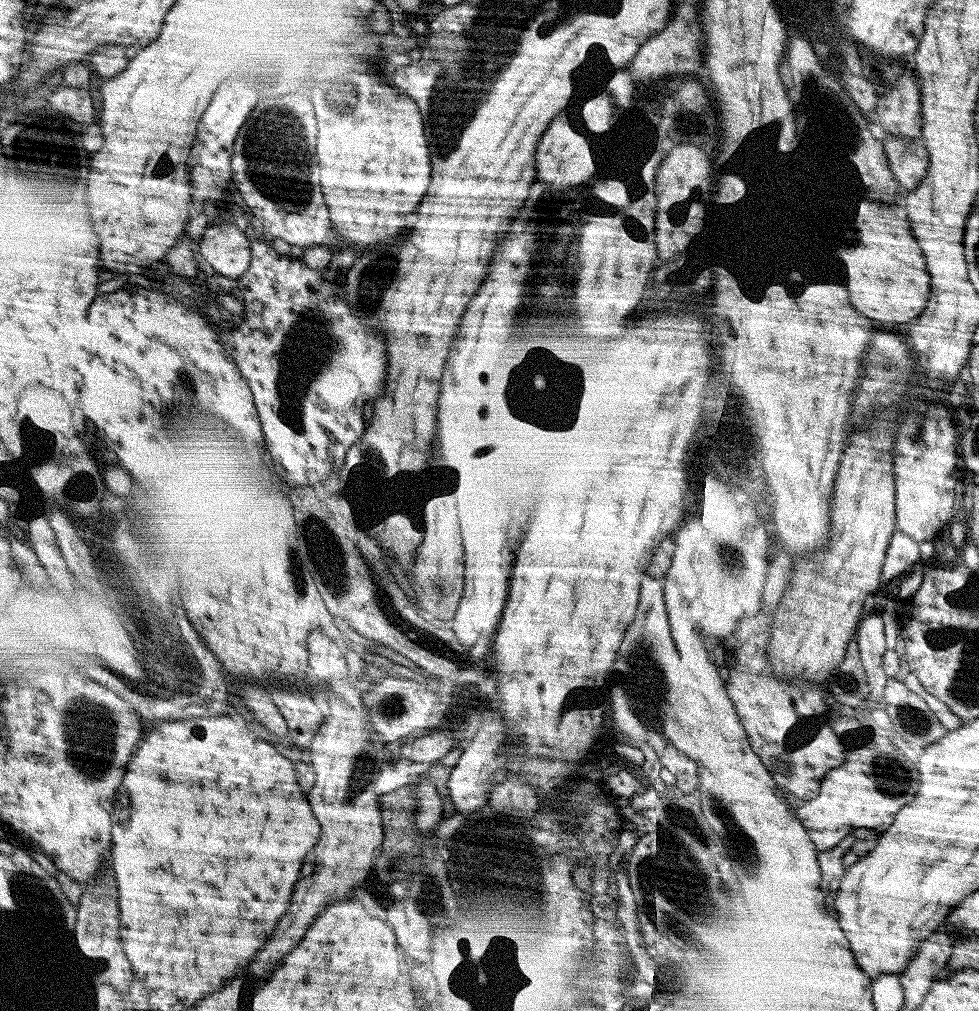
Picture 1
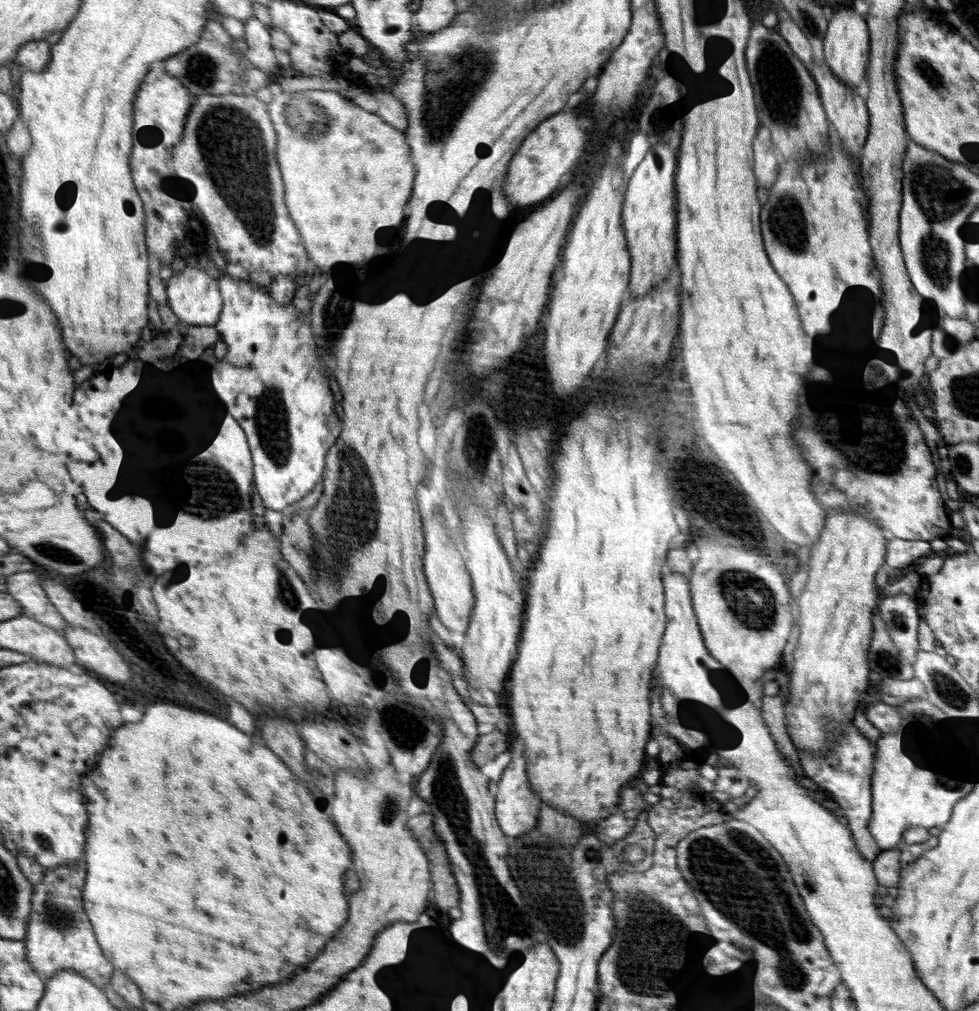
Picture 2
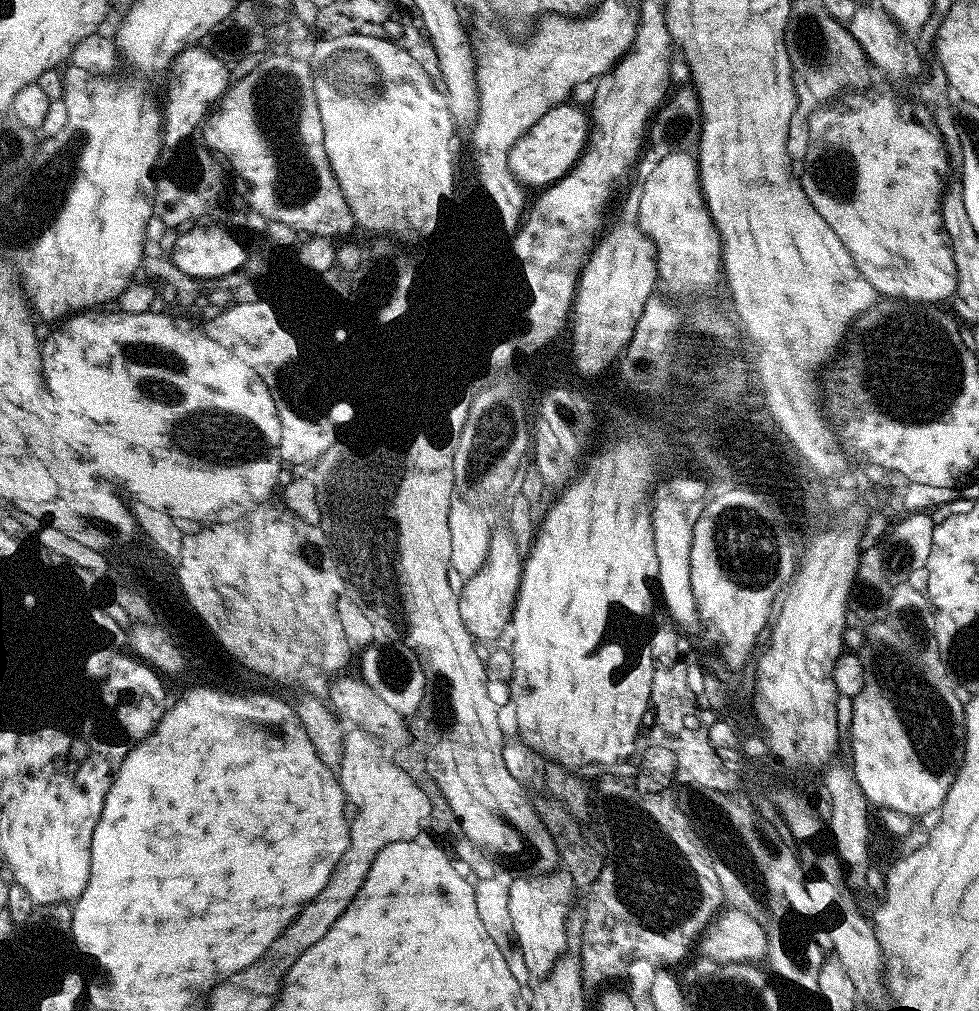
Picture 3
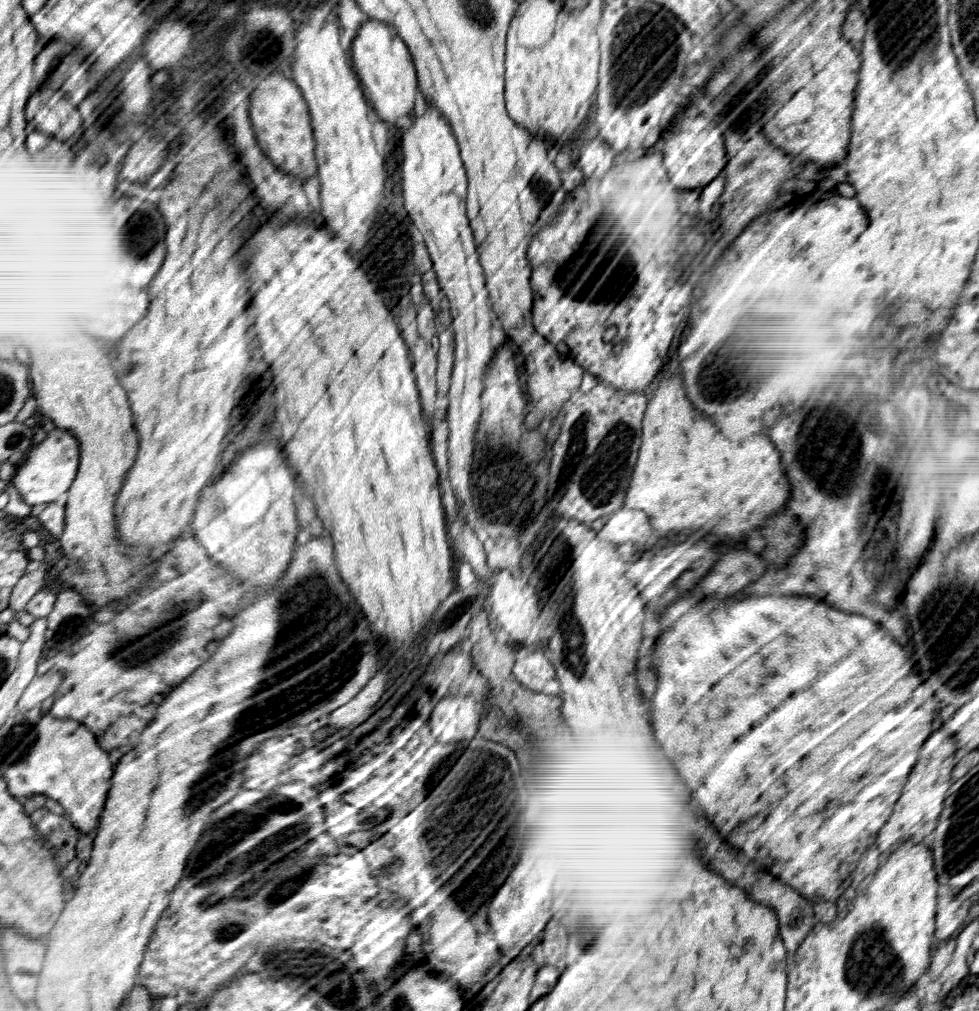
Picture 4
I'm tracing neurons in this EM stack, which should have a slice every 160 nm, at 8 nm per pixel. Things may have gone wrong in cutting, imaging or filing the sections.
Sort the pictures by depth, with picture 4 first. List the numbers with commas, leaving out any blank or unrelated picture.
4, 1, 2, 3

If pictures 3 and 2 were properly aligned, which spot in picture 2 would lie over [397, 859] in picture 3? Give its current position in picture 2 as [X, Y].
[399, 950]

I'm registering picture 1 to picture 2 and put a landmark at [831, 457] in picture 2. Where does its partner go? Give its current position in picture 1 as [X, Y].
[858, 413]

